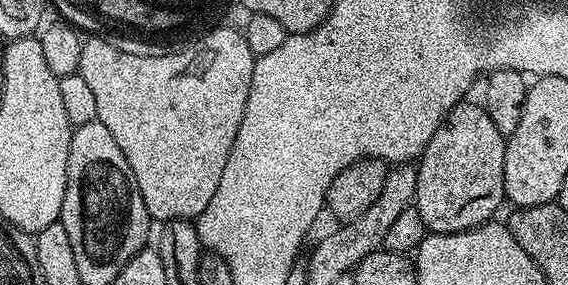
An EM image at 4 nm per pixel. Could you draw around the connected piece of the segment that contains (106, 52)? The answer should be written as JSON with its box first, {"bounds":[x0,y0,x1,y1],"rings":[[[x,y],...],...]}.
{"bounds":[78,28,256,222],"rings":[[[214,28],[187,49],[178,50],[172,54],[147,55],[148,57],[142,53],[129,53],[128,50],[121,49],[120,46],[113,45],[102,37],[94,37],[98,35],[87,36],[82,42],[78,74],[88,82],[88,87],[96,98],[97,121],[104,123],[104,127],[108,127],[108,132],[111,133],[112,139],[116,139],[120,151],[124,151],[124,159],[128,159],[128,167],[132,167],[132,175],[136,175],[136,187],[140,187],[140,199],[144,199],[144,207],[155,222],[197,219],[204,211],[204,207],[208,207],[217,185],[220,184],[220,174],[224,172],[224,163],[228,163],[232,143],[236,143],[236,131],[240,127],[240,119],[244,119],[244,107],[248,103],[248,87],[252,87],[252,71],[256,58],[241,31],[237,28],[235,30],[224,28]]]}

